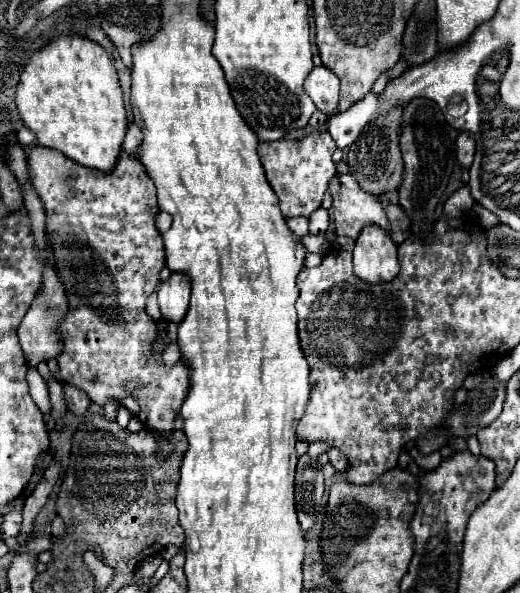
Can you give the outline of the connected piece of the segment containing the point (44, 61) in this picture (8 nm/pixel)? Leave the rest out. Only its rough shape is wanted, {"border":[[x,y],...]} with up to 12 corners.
{"border":[[80,34],[16,86],[38,144],[106,172],[128,122],[116,68]]}

